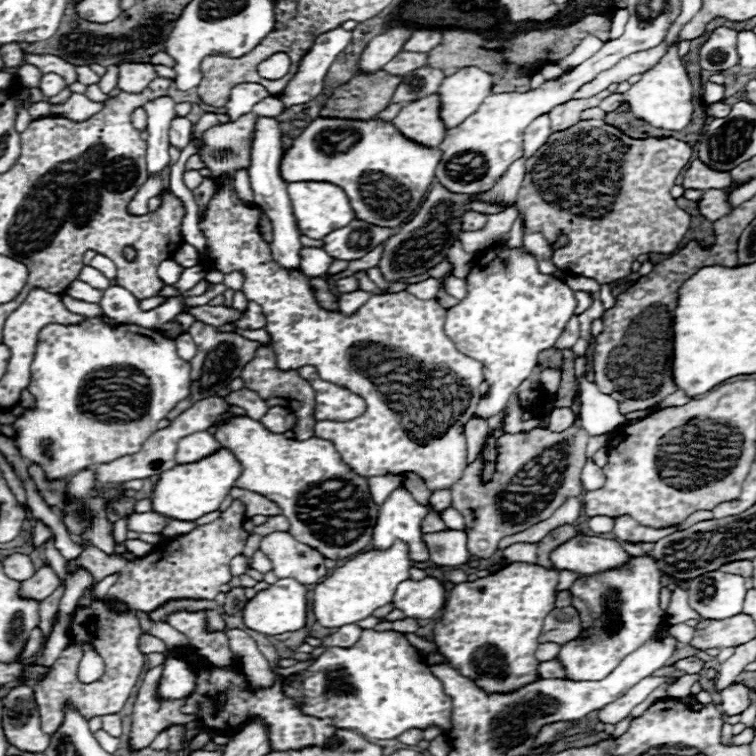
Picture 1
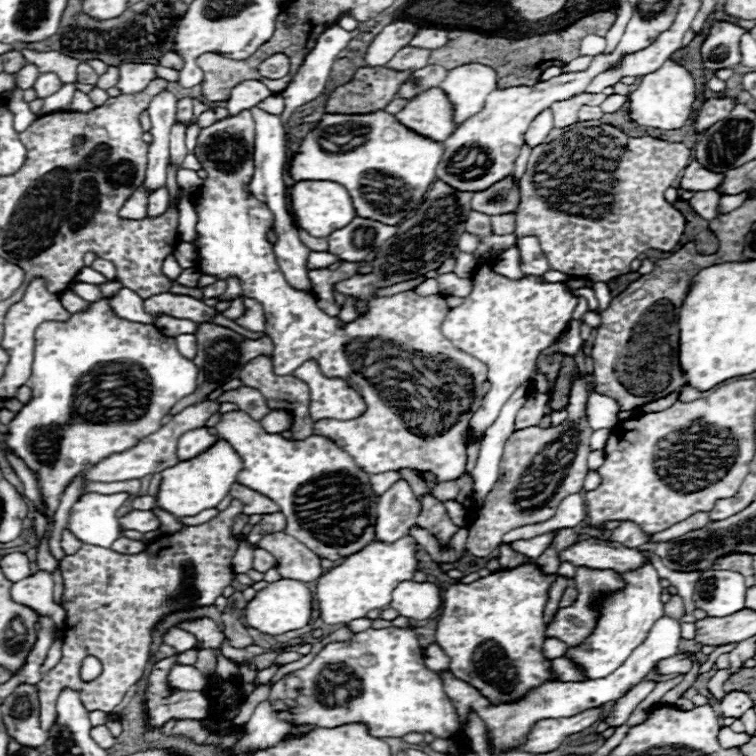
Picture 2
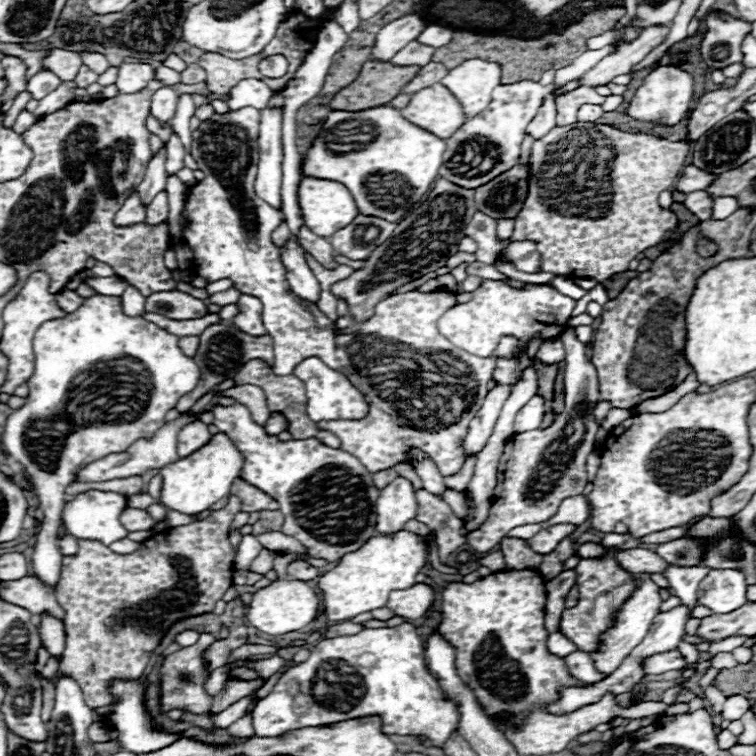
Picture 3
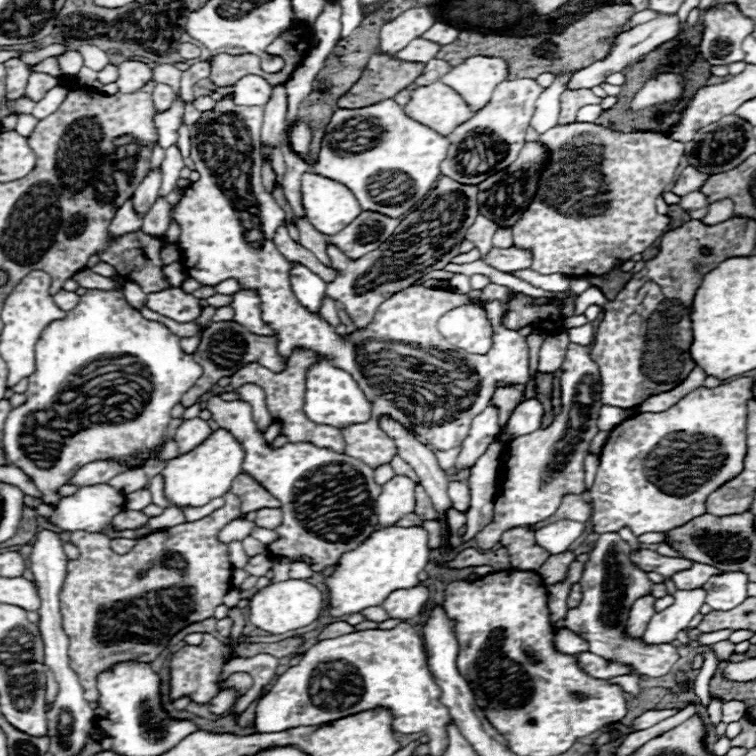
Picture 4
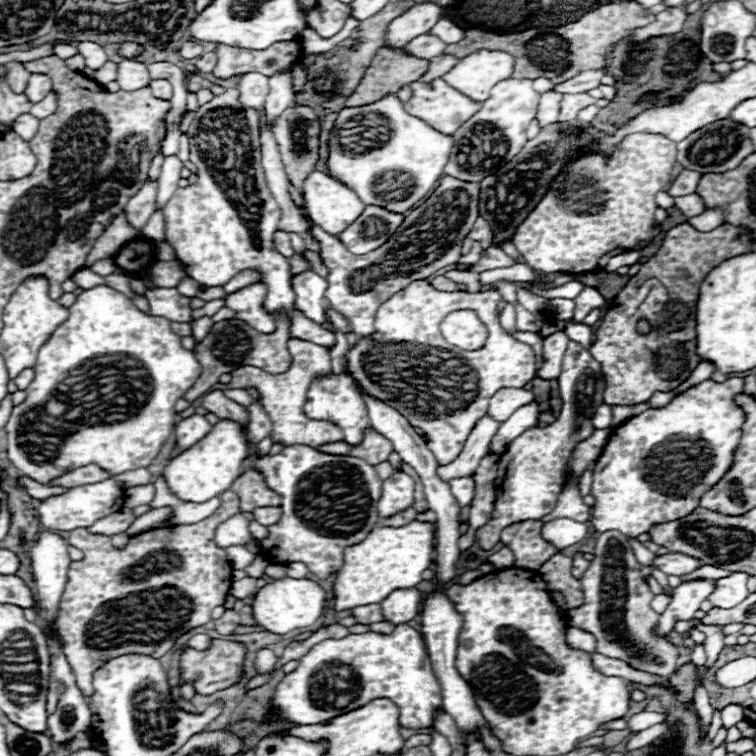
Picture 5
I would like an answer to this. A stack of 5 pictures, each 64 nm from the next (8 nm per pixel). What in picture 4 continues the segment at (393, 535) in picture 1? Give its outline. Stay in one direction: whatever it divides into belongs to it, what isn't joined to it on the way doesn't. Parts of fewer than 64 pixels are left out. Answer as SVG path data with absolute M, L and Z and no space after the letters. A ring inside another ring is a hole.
M396 476L392 482L382 486L382 494L376 500L376 514L378 524L382 528L394 526L402 516L414 512L414 482L408 476Z

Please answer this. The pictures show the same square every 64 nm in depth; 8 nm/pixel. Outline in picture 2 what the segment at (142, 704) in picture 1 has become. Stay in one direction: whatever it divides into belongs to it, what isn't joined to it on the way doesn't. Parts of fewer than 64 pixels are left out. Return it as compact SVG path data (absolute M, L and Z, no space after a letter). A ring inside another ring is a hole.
M186 650L182 654L174 654L170 658L164 658L160 662L154 664L154 668L150 670L150 676L148 676L148 686L146 686L146 696L144 696L144 708L146 708L146 714L148 714L148 724L150 726L162 726L166 724L168 720L176 718L176 720L202 720L208 716L208 700L202 692L170 692L168 690L168 672L172 668L174 662L180 662L180 664L194 664L196 662L196 656L198 652L196 650Z

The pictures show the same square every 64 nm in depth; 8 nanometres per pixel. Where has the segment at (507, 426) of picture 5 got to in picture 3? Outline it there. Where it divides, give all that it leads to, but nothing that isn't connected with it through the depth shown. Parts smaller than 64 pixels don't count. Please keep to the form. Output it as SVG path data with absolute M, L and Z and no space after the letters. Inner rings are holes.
M536 394L536 396L520 410L520 414L516 414L516 418L514 418L514 432L526 432L526 430L540 428L540 422L542 422L544 412L546 412L546 408L544 408L544 398Z

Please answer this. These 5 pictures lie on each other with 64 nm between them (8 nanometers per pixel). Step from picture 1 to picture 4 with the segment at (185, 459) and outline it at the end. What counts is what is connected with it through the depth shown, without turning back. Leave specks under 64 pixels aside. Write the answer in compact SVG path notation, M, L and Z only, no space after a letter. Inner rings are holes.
M190 418L190 420L184 420L176 428L176 436L174 438L176 438L180 454L186 454L186 452L194 450L196 446L200 446L210 434L212 434L212 430L210 430L210 426L208 426L206 420Z

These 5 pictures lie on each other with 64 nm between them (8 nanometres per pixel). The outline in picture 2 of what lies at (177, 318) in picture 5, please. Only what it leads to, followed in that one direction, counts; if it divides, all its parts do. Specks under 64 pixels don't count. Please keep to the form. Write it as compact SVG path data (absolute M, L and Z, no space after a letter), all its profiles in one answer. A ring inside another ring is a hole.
M156 294L144 300L146 312L164 312L174 318L188 318L192 322L210 322L212 316L220 314L218 310L206 306L204 302L192 296L178 296L178 294Z

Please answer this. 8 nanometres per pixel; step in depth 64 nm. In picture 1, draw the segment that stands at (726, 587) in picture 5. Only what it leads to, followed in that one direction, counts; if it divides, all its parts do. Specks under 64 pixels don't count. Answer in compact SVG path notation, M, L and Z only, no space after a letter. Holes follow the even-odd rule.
M714 570L688 582L688 604L706 620L724 620L742 612L744 578Z

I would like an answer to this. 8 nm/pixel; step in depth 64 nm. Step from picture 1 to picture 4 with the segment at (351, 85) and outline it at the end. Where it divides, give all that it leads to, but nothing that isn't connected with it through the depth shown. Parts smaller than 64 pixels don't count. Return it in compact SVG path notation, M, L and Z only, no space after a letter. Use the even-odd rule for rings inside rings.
M374 54L360 80L338 100L338 108L364 108L382 100L394 98L400 90L410 86L424 70L420 62L400 62L394 56Z

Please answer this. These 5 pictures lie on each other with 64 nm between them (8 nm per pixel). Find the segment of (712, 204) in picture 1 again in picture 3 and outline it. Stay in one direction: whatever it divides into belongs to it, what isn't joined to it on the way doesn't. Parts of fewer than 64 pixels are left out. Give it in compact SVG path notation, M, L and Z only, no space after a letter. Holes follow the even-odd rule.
M704 190L704 192L690 192L688 198L684 200L684 206L696 214L700 220L710 220L712 218L712 204L714 198Z

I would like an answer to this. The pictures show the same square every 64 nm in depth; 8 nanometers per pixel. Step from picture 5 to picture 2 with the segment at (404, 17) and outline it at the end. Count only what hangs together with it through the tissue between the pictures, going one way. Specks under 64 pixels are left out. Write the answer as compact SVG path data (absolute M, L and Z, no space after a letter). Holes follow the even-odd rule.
M392 22L388 24L378 36L374 36L374 40L370 42L368 50L366 50L366 66L386 66L388 60L400 50L404 48L418 32L418 26L412 22Z

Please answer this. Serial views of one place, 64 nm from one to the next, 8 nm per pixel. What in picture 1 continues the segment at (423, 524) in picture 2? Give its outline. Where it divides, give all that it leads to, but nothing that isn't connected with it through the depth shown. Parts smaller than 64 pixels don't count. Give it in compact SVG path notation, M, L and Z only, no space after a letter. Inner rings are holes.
M430 510L428 518L424 518L424 532L440 532L440 530L446 530L442 518Z

